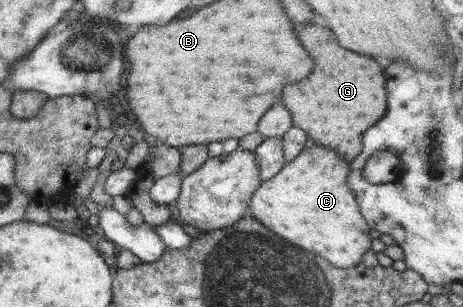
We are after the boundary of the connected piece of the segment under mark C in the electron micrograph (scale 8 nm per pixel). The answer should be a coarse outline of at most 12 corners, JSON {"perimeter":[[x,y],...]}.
{"perimeter":[[314,144],[247,215],[336,268],[370,250],[348,162]]}

